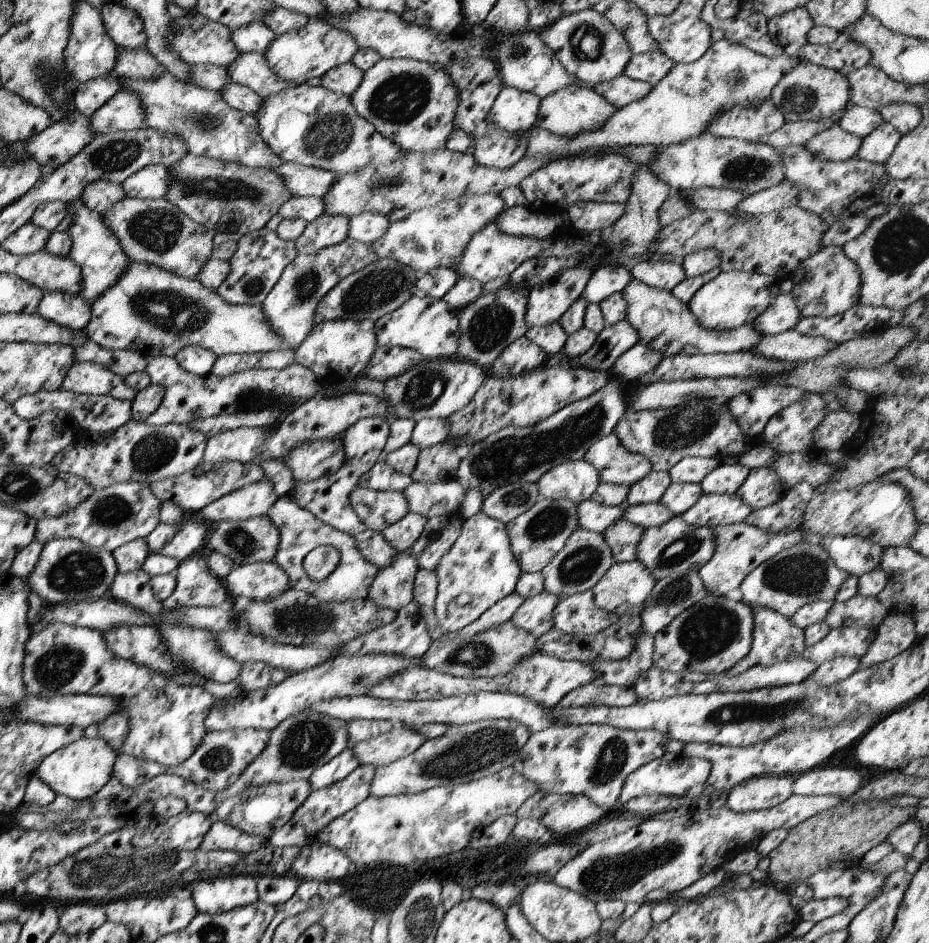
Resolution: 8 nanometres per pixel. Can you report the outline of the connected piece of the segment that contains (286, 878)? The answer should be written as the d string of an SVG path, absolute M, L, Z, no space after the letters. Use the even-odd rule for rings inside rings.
M289 874L283 876L258 876L255 879L258 898L273 906L287 902L293 896L293 892L295 892L300 881L300 879Z

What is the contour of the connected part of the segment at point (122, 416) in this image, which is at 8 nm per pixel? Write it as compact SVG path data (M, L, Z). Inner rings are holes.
M87 396L85 402L87 426L80 427L82 433L87 433L87 430L111 432L131 419L131 400L120 401L111 396Z

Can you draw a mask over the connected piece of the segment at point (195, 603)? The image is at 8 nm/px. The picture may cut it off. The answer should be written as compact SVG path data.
M195 557L180 560L175 574L175 588L171 596L162 600L165 610L187 607L219 606L229 598L222 579L219 579L207 565Z

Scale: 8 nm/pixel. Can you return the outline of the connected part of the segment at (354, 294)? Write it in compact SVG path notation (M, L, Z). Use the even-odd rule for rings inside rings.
M378 258L375 262L363 266L359 272L348 274L317 302L315 320L371 320L382 321L384 317L398 309L411 297L411 288L419 273L413 272L409 266L403 266L391 258Z

